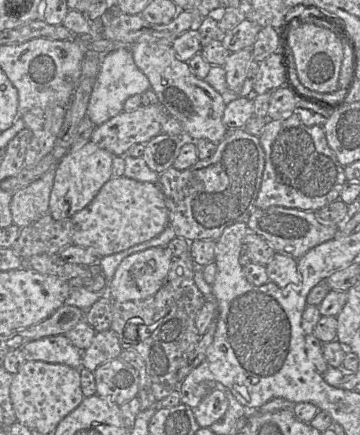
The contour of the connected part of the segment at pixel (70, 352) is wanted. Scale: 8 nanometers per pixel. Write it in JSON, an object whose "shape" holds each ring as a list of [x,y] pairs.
{"shape":[[[65,335],[48,336],[26,343],[21,348],[26,361],[64,364],[75,369],[82,367],[82,352]]]}

